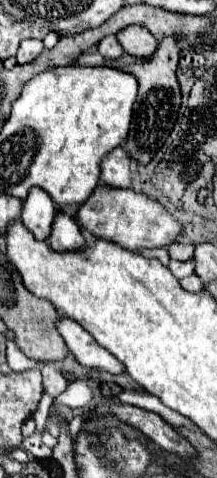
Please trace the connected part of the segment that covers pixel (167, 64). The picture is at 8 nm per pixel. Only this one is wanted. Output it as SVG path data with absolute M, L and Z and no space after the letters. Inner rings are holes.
M167 37L159 43L155 55L151 59L135 59L131 55L121 55L121 59L99 59L99 65L107 65L125 73L135 75L137 83L139 83L139 97L133 105L133 119L131 119L131 129L129 135L123 143L123 149L127 151L127 155L131 159L135 159L139 165L147 165L155 153L163 147L163 143L167 141L173 125L175 125L175 117L181 105L181 91L179 91L179 83L175 77L175 69L177 69L177 61L179 59L179 47L177 47L177 39L175 37Z

